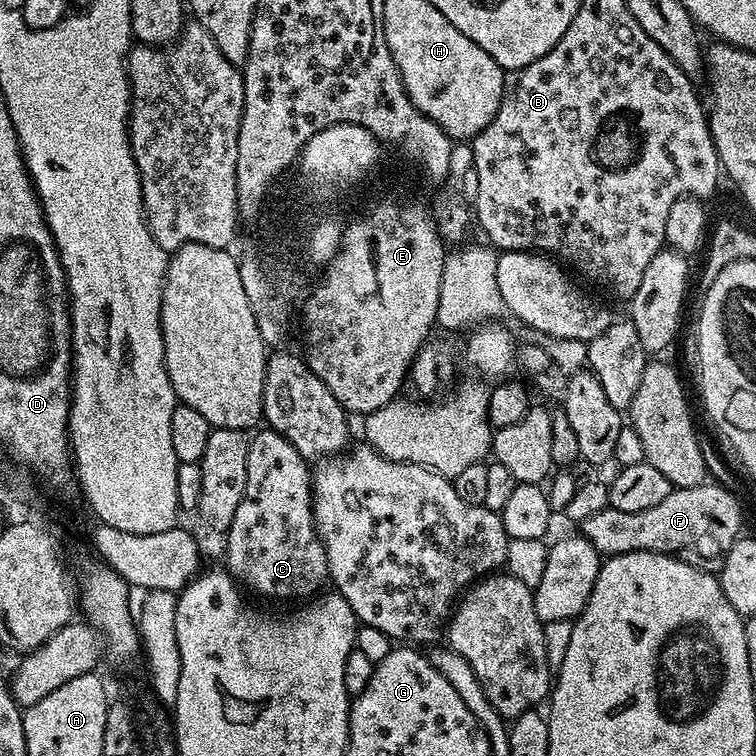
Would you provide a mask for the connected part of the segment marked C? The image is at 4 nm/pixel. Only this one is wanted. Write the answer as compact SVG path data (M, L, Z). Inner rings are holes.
M261 427L256 434L257 436L253 435L248 442L246 494L242 494L242 502L238 502L238 511L234 513L234 522L230 522L226 533L228 539L224 544L224 560L228 563L226 571L249 593L252 591L260 596L277 596L280 600L303 601L305 598L315 597L329 579L328 552L320 541L312 517L310 464L302 454L298 454L298 450L294 450L294 446L290 446L286 438L282 438L282 434L278 434L273 428Z

